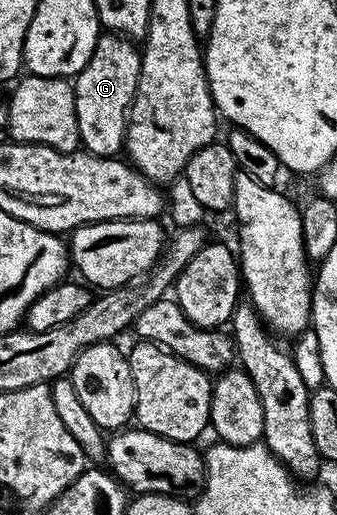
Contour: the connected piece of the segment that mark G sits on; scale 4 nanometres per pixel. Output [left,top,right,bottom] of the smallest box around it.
[72,32,141,156]

